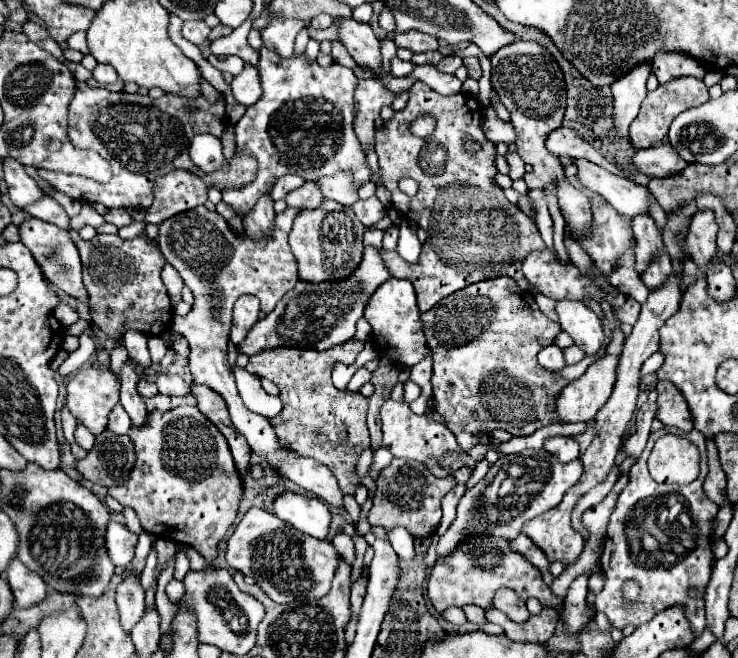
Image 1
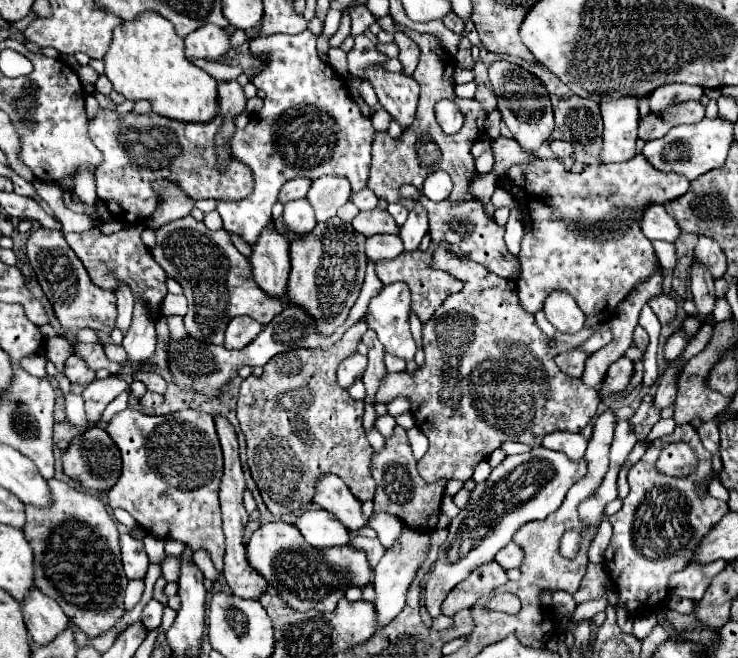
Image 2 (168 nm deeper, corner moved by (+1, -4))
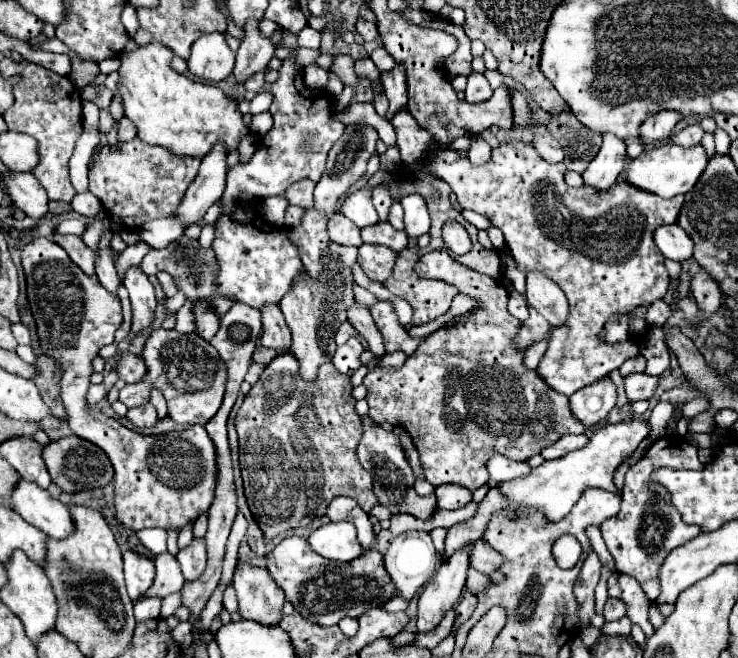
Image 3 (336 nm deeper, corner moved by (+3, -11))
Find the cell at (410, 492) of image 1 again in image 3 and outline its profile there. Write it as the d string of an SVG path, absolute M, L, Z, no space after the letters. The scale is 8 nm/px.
M362 415L360 419L362 419L364 433L362 433L362 439L358 443L356 455L358 455L360 465L366 471L370 471L370 475L374 479L374 493L376 493L380 505L388 507L394 513L410 513L418 519L428 519L436 509L436 495L432 493L432 495L420 497L414 491L414 475L412 475L412 469L406 461L406 455L404 455L402 447L400 447L398 437L392 431L384 431L368 415Z

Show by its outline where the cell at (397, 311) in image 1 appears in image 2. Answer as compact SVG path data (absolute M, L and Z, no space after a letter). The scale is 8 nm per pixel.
M394 282L390 286L384 286L368 304L368 312L364 316L368 328L372 328L378 334L378 340L382 342L384 350L388 354L400 356L406 362L414 360L416 344L410 334L410 290L402 282Z

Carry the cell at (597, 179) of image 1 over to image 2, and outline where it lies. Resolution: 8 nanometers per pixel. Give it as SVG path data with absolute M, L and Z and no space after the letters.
M652 204L650 208L646 208L646 212L642 212L642 220L640 220L640 228L642 234L648 240L666 240L666 242L674 242L680 234L678 224L674 222L674 218L664 210L662 204Z

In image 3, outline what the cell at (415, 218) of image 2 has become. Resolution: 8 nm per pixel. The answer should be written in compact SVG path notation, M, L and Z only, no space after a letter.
M410 193L402 197L400 205L404 207L404 223L406 223L406 233L408 237L420 237L422 233L428 233L430 229L430 215L426 209L426 201L422 195Z

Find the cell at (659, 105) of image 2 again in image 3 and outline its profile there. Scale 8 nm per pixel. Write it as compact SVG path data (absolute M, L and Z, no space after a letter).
M660 111L652 117L648 117L640 127L640 143L644 147L652 147L652 145L668 139L672 129L676 127L678 119L680 119L680 115L674 111Z

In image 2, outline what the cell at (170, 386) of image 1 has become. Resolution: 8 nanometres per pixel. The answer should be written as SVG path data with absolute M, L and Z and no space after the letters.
M138 372L134 378L144 382L146 388L152 390L152 392L158 392L158 394L166 392L166 380L160 374L156 374L156 372Z

